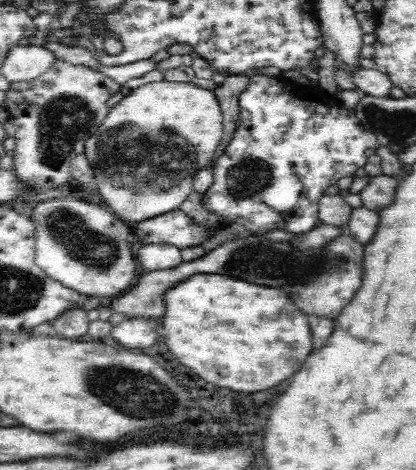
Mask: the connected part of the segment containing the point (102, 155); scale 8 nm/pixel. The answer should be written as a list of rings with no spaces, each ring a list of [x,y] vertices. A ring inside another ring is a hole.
[[[163,78],[161,81],[150,82],[137,87],[137,90],[124,96],[123,99],[109,111],[107,118],[105,118],[103,124],[93,133],[93,136],[89,136],[86,140],[84,152],[92,164],[99,194],[104,198],[108,209],[128,224],[135,222],[140,223],[141,221],[167,214],[172,210],[180,209],[183,201],[194,191],[193,178],[195,178],[195,174],[202,168],[209,167],[209,162],[211,162],[211,158],[213,158],[215,150],[217,150],[221,142],[223,131],[222,108],[214,91],[199,87],[192,83],[191,80],[189,82],[169,82]]]

